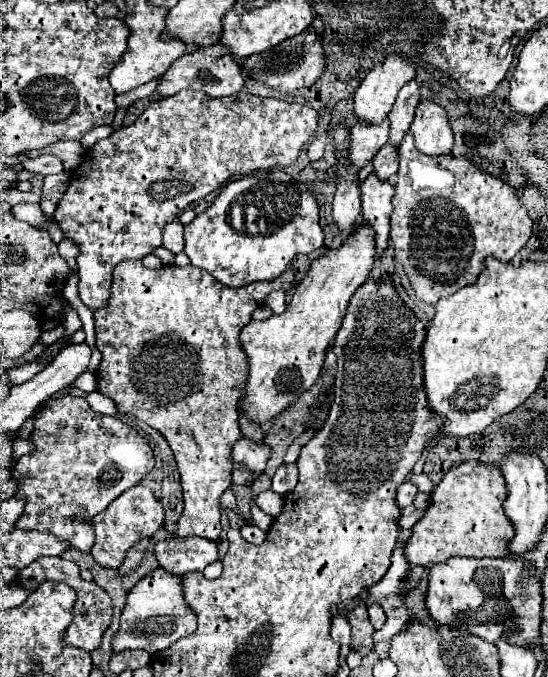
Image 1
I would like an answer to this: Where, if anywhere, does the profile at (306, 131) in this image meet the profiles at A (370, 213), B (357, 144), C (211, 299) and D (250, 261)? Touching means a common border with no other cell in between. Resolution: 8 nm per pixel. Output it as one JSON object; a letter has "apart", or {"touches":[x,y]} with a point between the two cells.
{"A":"apart","B":"apart","C":{"touches":[112,279]},"D":{"touches":[237,177]}}

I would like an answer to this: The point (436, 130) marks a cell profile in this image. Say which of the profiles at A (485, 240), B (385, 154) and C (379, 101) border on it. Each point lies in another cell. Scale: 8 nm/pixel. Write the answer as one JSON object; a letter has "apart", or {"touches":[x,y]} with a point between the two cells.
{"A":{"touches":[423,152]},"B":"apart","C":"apart"}

